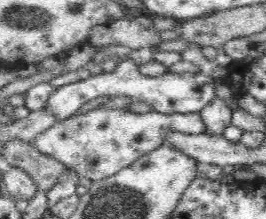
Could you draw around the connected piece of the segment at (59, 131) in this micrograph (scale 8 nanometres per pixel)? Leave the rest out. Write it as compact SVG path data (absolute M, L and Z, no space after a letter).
M98 107L57 121L51 129L37 135L32 143L39 153L51 156L69 170L75 170L79 178L93 182L112 177L143 155L156 151L164 145L166 136L170 134L201 133L205 133L205 124L200 113L163 115L155 112L134 113L125 108Z

